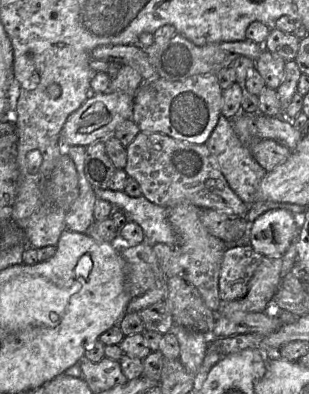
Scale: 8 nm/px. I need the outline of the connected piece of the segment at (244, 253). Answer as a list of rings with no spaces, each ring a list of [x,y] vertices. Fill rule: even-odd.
[[[250,245],[226,248],[219,275],[219,296],[222,301],[232,301],[244,295],[263,257]]]

